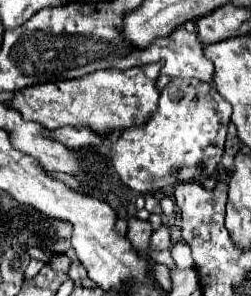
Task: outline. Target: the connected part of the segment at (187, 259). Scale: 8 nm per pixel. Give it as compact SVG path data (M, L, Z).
M179 239L173 243L171 247L171 257L175 261L175 265L179 269L191 269L193 267L193 259L191 259L191 247L187 245L187 241Z

